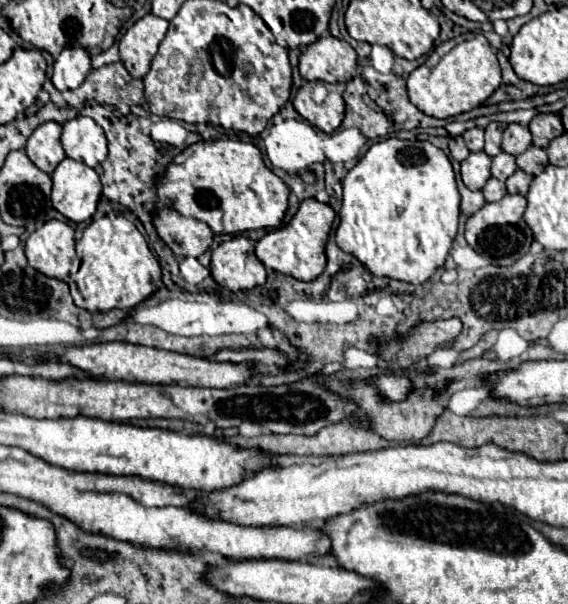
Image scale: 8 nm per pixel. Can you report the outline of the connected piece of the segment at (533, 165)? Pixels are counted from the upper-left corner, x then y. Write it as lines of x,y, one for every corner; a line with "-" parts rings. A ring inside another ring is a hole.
530,146
526,152
522,152
520,156
516,156
516,164
526,174
538,176
548,166
548,156
546,156
546,152
542,148

